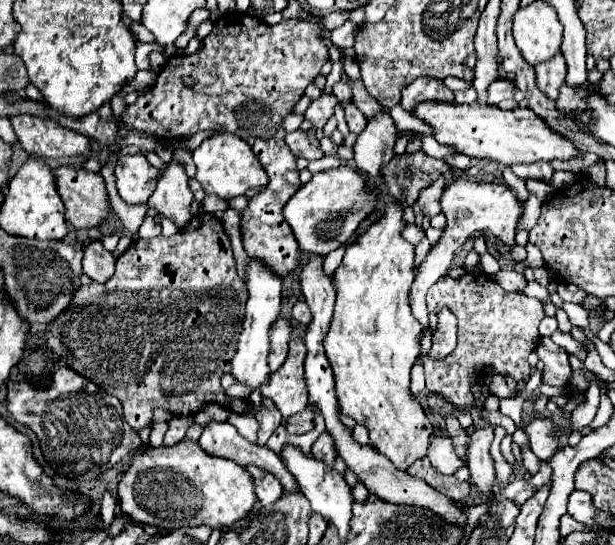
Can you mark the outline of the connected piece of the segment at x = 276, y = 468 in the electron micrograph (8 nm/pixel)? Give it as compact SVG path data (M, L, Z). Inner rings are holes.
M209 423L201 433L199 445L207 455L225 457L239 465L257 465L273 473L287 493L301 491L297 481L293 481L293 475L285 469L283 461L271 449L249 443L231 423Z

